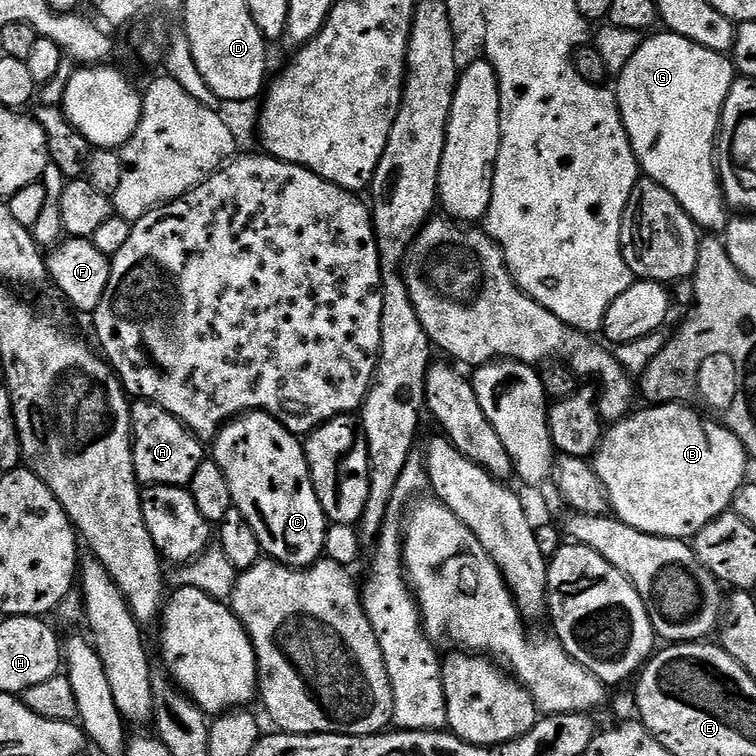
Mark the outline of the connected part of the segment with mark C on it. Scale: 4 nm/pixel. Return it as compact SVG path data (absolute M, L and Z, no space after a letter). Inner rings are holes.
M250 412L235 420L228 421L216 434L211 459L226 474L230 482L230 494L235 508L242 518L250 522L250 530L260 543L260 551L269 560L277 560L288 568L309 568L311 564L324 556L324 543L330 527L330 521L324 517L318 494L314 494L314 482L310 478L308 459L303 443L292 432L287 432L276 421L276 417L266 412Z

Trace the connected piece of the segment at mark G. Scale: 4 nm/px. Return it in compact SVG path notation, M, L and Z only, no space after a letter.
M660 30L641 43L634 58L630 58L618 73L617 80L620 81L614 84L616 101L641 173L647 179L666 186L682 210L686 210L688 217L696 223L697 229L712 234L723 233L730 212L724 203L720 176L716 173L716 137L720 131L720 115L734 83L733 61L725 53L706 50L706 46L690 42L690 38Z

